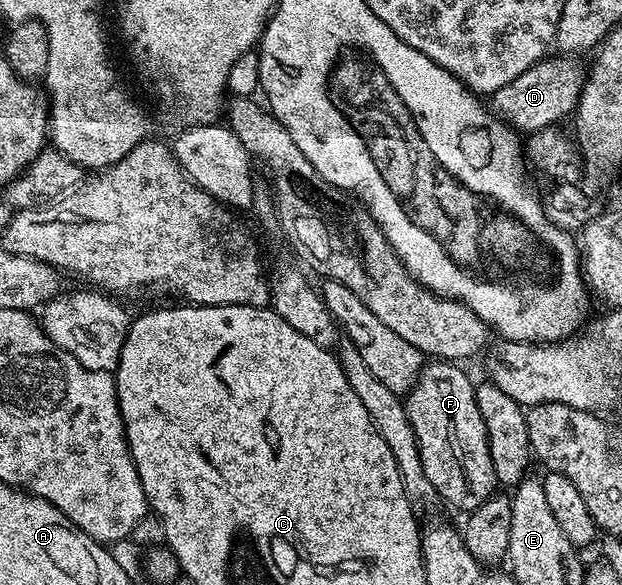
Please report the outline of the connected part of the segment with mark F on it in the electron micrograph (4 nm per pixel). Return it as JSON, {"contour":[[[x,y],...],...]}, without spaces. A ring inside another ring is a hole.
{"contour":[[[429,362],[421,369],[421,376],[417,380],[417,384],[407,394],[404,401],[407,410],[407,418],[411,422],[411,426],[415,430],[415,438],[419,442],[419,454],[423,458],[423,470],[427,474],[427,478],[431,482],[434,493],[438,497],[441,496],[453,508],[465,508],[464,510],[472,510],[478,508],[488,496],[494,495],[495,489],[498,487],[497,475],[495,474],[495,466],[491,462],[491,454],[489,453],[489,439],[487,438],[487,426],[483,422],[483,414],[479,414],[479,402],[475,402],[475,394],[477,389],[474,381],[469,381],[469,376],[464,372],[462,365],[457,362]]]}

